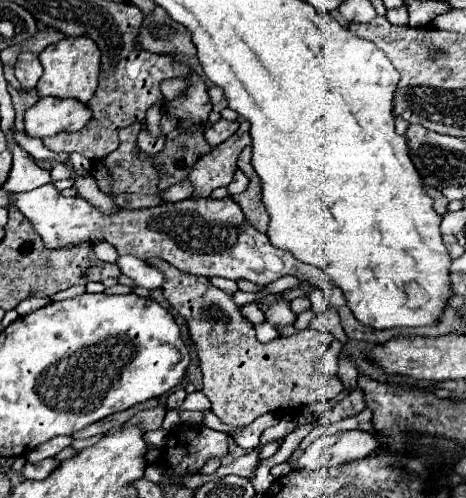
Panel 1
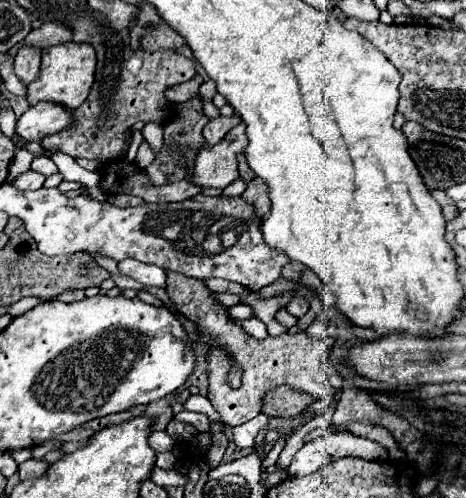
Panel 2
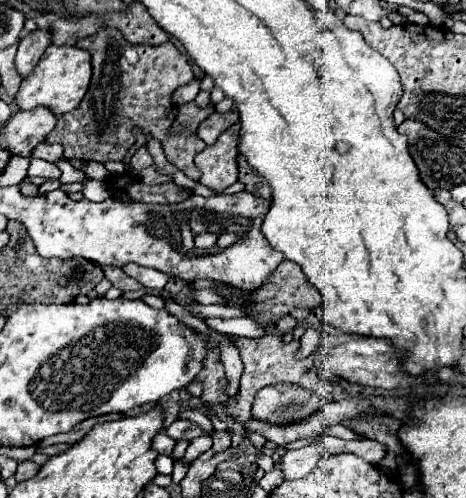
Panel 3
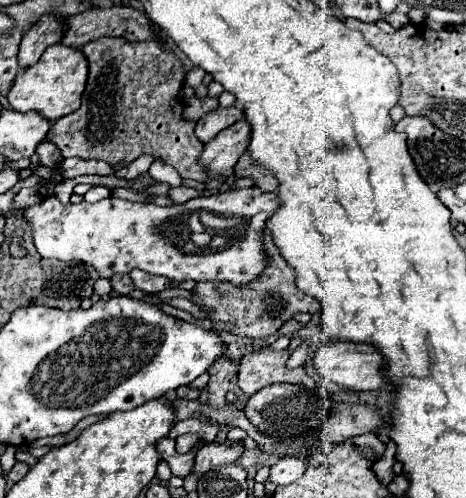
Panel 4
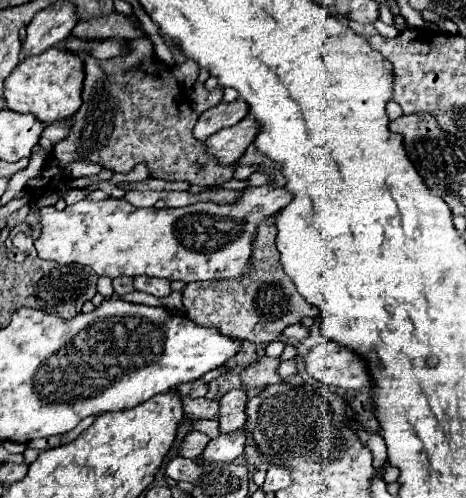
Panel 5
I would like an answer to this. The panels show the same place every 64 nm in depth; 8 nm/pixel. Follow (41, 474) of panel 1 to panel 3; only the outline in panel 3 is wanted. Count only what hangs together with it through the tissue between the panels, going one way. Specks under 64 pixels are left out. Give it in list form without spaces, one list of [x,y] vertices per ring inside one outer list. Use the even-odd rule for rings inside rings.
[[[24,460],[24,462],[18,464],[14,478],[16,478],[16,482],[24,482],[24,480],[32,478],[36,472],[38,472],[38,466],[34,462],[30,462],[30,460]]]

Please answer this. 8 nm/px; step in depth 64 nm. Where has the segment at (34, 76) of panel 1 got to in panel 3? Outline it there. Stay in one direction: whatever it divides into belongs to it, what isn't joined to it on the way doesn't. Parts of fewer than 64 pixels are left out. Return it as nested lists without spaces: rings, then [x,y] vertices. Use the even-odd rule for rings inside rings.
[[[36,28],[34,32],[26,34],[20,40],[18,54],[16,54],[16,70],[18,70],[18,74],[28,76],[50,44],[52,42],[50,42],[50,30],[48,28]]]

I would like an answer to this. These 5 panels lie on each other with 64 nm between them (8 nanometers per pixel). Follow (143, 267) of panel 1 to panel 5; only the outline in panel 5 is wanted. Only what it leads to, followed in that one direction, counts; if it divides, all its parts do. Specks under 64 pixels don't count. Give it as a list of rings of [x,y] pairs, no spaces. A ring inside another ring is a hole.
[[[136,276],[134,278],[134,288],[146,294],[152,294],[156,298],[164,298],[170,294],[170,282],[160,280],[160,278],[148,278],[148,276]]]

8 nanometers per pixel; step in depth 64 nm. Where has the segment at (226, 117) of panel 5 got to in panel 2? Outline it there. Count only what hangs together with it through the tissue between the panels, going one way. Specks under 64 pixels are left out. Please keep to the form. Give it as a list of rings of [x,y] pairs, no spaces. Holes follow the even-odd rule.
[[[236,114],[230,116],[230,118],[226,118],[226,116],[216,116],[216,118],[212,118],[212,120],[202,128],[202,136],[206,138],[206,144],[208,144],[208,146],[218,144],[238,122],[240,122],[240,118],[238,118]]]

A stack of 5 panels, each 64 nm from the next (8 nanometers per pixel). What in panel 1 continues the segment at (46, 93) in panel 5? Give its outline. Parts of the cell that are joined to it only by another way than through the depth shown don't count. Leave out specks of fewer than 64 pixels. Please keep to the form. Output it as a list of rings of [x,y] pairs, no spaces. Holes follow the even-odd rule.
[[[88,36],[64,38],[48,46],[40,54],[40,62],[44,66],[44,76],[36,84],[38,98],[44,98],[44,96],[74,98],[80,102],[88,102],[92,98],[92,92],[96,90],[98,76],[100,76],[100,50],[94,40],[90,40]]]

